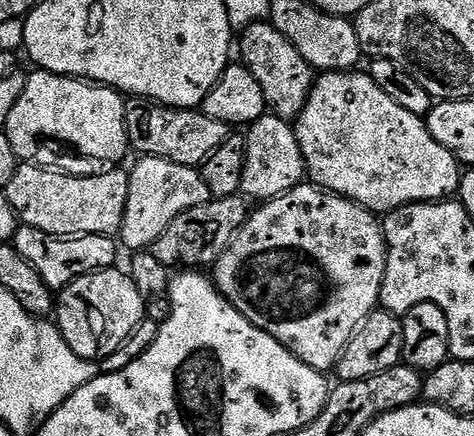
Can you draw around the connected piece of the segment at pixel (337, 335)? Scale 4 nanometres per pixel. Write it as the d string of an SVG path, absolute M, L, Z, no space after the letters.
M301 185L295 187L293 191L288 191L278 199L269 199L263 205L251 212L244 227L232 239L231 245L222 253L220 260L214 264L214 282L216 288L220 290L220 295L242 313L258 329L270 333L288 351L293 351L297 357L306 365L313 367L315 371L328 373L335 368L340 360L341 353L346 349L350 337L366 321L366 317L371 311L377 310L382 293L382 281L386 273L386 257L388 256L388 246L384 240L384 229L381 220L373 212L365 209L360 203L355 203L352 199L344 199L341 195L334 195L331 191L322 191L315 185Z

